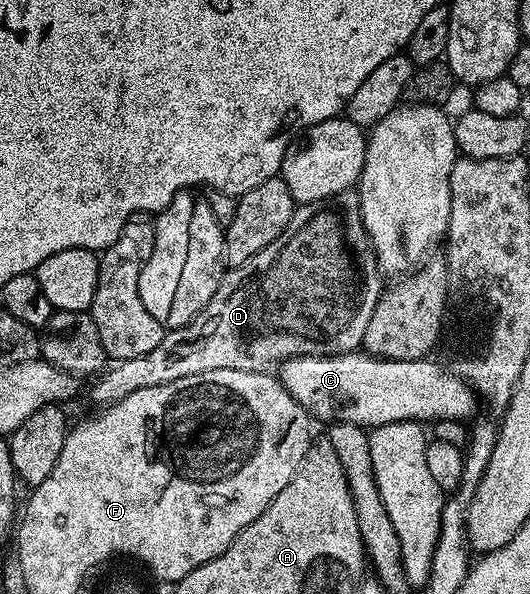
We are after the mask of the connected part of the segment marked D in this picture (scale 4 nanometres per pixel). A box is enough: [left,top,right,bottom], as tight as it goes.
[91,190,384,401]

